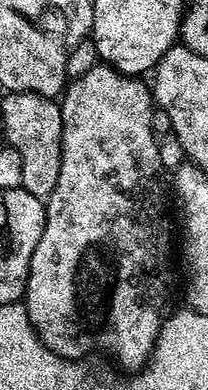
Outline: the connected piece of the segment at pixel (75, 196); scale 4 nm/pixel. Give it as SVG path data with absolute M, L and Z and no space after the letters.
M98 64L98 65L95 65L95 66L93 66L93 67L92 67L92 68L91 68L91 72L83 72L83 76L79 76L79 77L78 77L78 78L74 78L74 79L72 79L72 81L70 81L70 82L69 82L69 83L68 83L68 85L66 85L66 87L65 87L65 89L64 89L64 91L63 91L63 97L62 97L62 98L61 98L61 99L60 99L60 104L61 104L61 115L62 115L62 116L63 116L63 136L62 136L62 137L61 137L61 163L60 163L60 164L59 164L59 184L55 184L55 188L54 188L54 189L53 189L53 191L51 191L51 192L50 192L50 194L49 194L49 196L48 196L48 199L47 199L47 201L46 201L46 202L45 202L45 227L44 227L44 228L43 228L43 236L39 236L39 244L35 244L35 252L34 252L34 253L33 253L33 255L32 255L32 256L31 256L31 268L30 268L30 269L29 269L29 275L28 275L28 276L27 276L27 288L26 288L26 289L25 289L25 297L24 297L24 299L23 299L23 305L24 305L24 307L25 307L25 311L26 311L26 312L27 312L27 316L28 316L28 317L29 317L29 319L30 319L30 320L32 320L32 321L33 321L33 326L34 326L34 327L35 327L35 329L36 329L36 330L37 330L37 334L38 334L38 336L40 336L40 337L41 337L41 341L42 341L42 342L44 342L44 343L45 343L45 346L46 346L46 347L47 347L47 348L51 348L51 352L55 352L55 353L56 353L56 354L58 354L58 355L59 355L59 356L63 356L63 357L64 357L64 358L71 358L71 359L74 359L74 360L85 360L85 359L88 359L88 357L87 357L87 356L88 356L88 354L93 354L93 353L95 353L95 352L96 352L96 350L102 350L102 352L103 352L103 353L105 353L105 354L114 354L114 356L115 356L115 357L117 357L117 362L118 362L118 364L119 364L119 365L121 365L121 366L122 366L122 368L123 368L123 369L125 369L125 370L122 370L122 371L125 371L125 372L136 372L136 371L138 371L138 370L140 370L140 369L141 369L141 367L142 367L142 366L144 366L144 365L146 365L146 363L148 363L148 361L149 361L149 355L150 355L150 354L152 354L152 352L153 352L153 345L154 345L154 344L155 344L155 343L156 343L156 342L157 342L157 338L158 338L158 337L159 337L159 335L161 335L161 326L162 326L162 325L163 325L163 324L164 324L164 323L165 323L165 319L166 319L166 318L168 318L168 317L169 317L169 315L170 315L170 313L171 313L171 307L169 307L169 305L171 305L171 304L172 304L172 302L173 302L173 289L175 289L175 288L176 288L176 286L177 286L177 289L178 289L178 286L179 286L179 274L176 274L176 272L175 272L175 271L173 271L173 228L174 228L174 232L175 232L175 226L174 226L174 224L173 224L173 226L172 226L172 224L171 224L171 223L169 223L169 214L168 214L168 212L167 212L167 211L165 211L165 186L164 186L164 184L163 184L163 183L161 183L161 150L160 150L160 148L159 148L159 147L157 147L157 138L156 138L156 136L155 136L155 135L153 135L153 114L154 114L154 115L155 115L155 103L154 103L154 101L153 101L153 95L152 95L152 93L151 93L151 90L150 90L150 87L149 87L149 86L148 86L148 85L146 85L146 83L145 83L145 86L144 86L144 84L143 84L143 83L141 83L141 81L142 81L142 79L141 79L141 78L140 78L140 77L137 77L137 76L130 76L130 75L127 75L127 74L121 74L121 73L119 73L119 71L118 71L118 70L114 70L114 69L113 69L113 67L111 67L111 66L107 66L107 65L104 65L104 64Z

